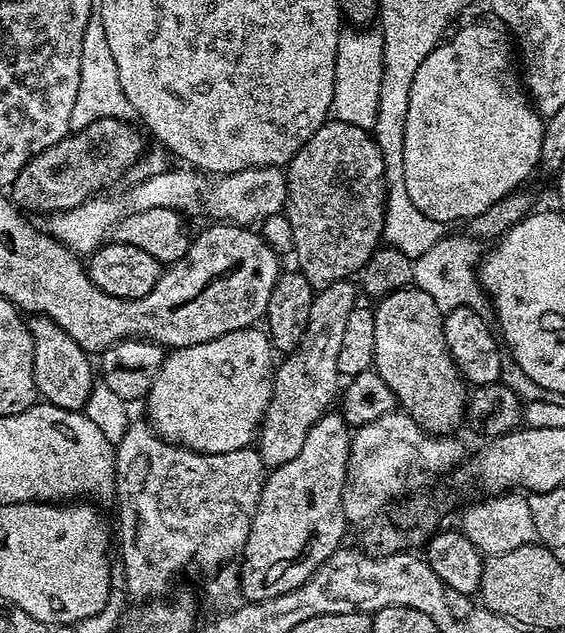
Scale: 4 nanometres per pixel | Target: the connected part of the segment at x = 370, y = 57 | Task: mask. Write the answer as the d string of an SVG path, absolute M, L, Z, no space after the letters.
M342 30L335 53L335 93L331 101L332 118L347 121L347 125L357 125L364 131L372 132L379 113L379 91L382 86L383 37L380 30Z

